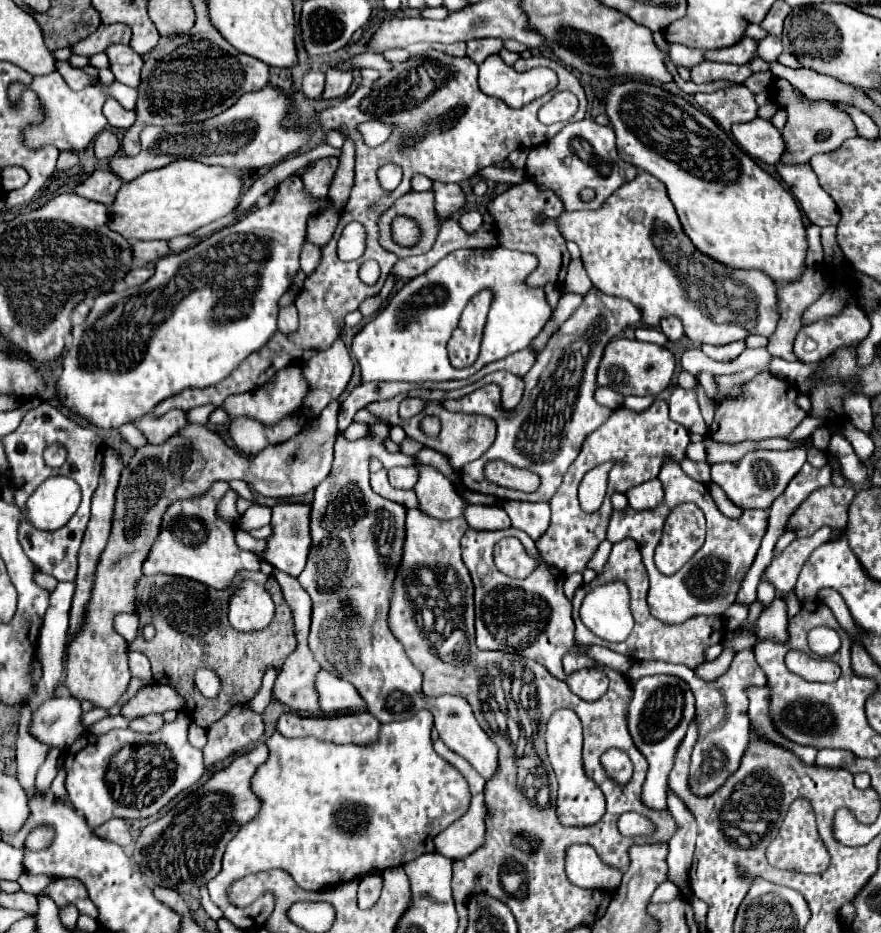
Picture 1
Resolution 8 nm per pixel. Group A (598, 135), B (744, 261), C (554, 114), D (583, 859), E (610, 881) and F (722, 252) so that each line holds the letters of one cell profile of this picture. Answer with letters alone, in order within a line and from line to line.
A
B F
C
D E

